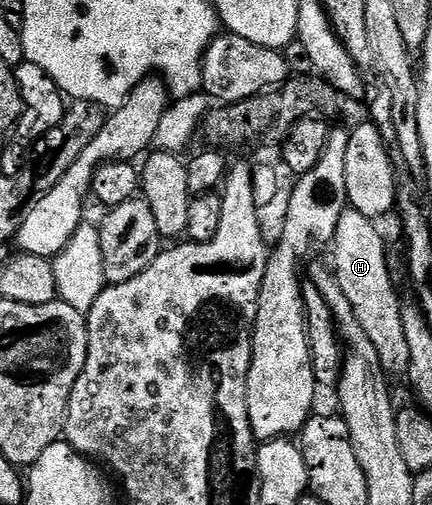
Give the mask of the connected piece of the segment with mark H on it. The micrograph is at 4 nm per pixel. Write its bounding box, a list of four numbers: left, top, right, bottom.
[332,209,410,376]

